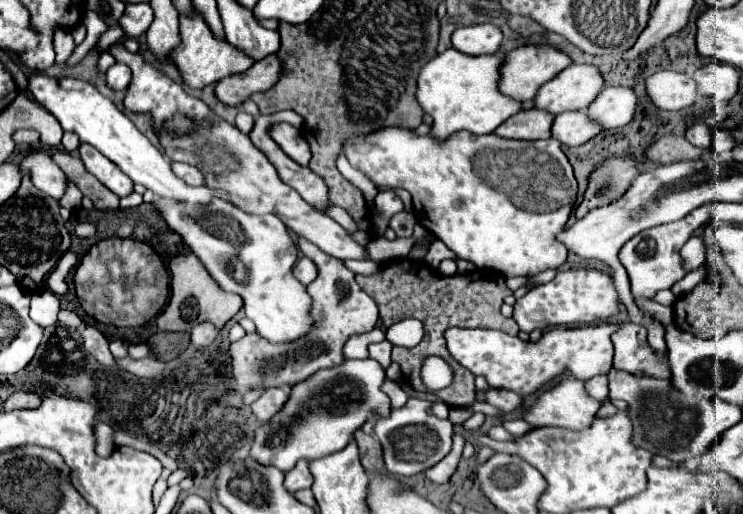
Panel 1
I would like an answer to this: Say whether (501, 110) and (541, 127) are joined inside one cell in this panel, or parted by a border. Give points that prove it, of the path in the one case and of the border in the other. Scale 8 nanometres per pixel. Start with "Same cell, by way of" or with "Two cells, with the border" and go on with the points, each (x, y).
Two cells, with the border (493, 133), (501, 123), (504, 123), (509, 117), (522, 110)

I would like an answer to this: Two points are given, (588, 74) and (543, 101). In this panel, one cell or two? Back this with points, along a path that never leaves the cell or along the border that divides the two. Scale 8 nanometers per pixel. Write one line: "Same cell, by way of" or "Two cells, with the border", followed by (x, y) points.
Same cell, by way of (559, 90)

